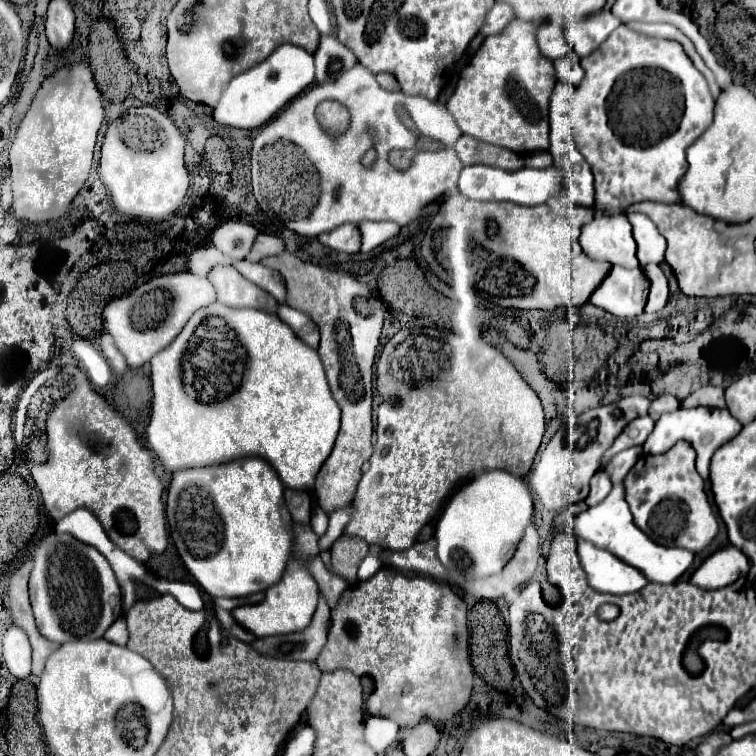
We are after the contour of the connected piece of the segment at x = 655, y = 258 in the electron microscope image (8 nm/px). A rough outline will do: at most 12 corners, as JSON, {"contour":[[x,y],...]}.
{"contour":[[632,212],[642,266],[664,262],[666,240],[648,216]]}

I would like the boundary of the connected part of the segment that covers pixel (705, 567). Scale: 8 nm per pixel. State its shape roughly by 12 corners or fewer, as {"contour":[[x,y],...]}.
{"contour":[[726,546],[706,558],[691,583],[720,590],[746,576],[748,558]]}

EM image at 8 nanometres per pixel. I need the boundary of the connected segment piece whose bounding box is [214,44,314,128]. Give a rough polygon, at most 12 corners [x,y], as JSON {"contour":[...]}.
{"contour":[[282,44],[232,78],[214,120],[258,128],[314,84],[314,64]]}

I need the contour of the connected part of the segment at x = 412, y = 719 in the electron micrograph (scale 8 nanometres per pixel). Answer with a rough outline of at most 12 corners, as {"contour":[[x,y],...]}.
{"contour":[[382,568],[332,608],[316,664],[370,676],[414,728],[470,700],[468,606]]}

